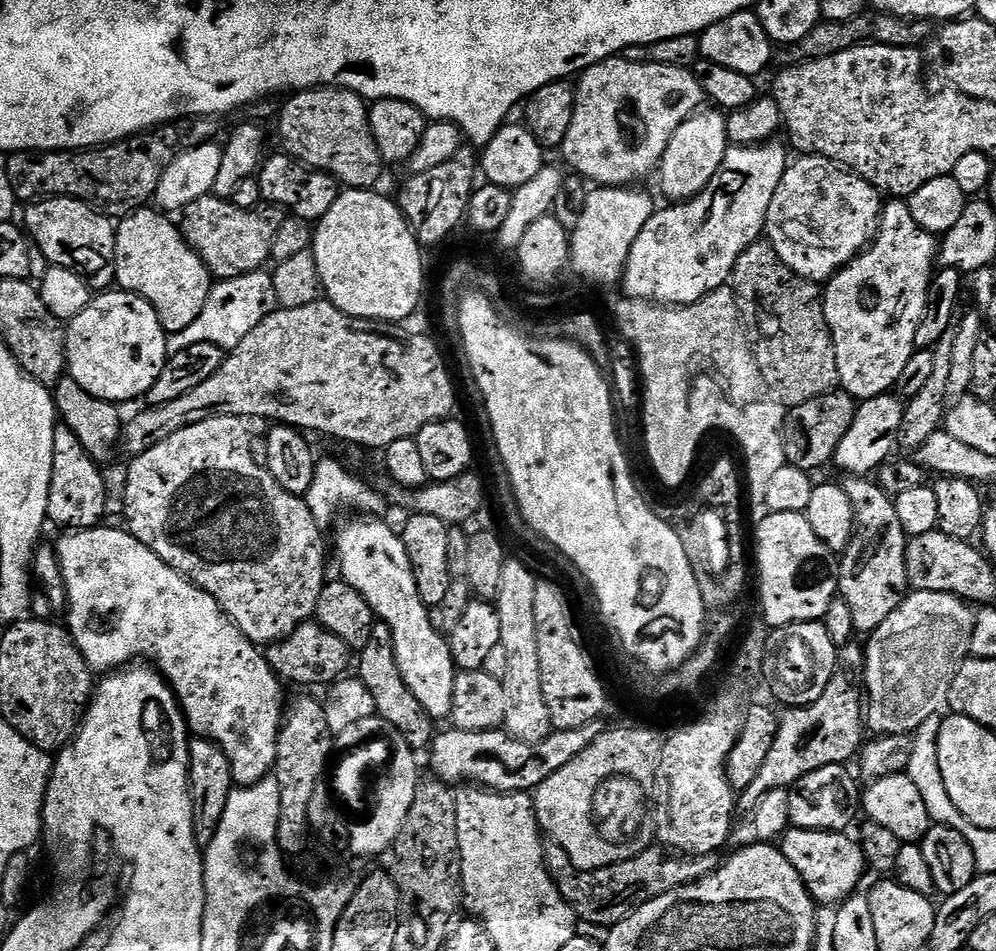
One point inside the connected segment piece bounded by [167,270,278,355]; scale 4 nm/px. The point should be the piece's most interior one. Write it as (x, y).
(236, 306)

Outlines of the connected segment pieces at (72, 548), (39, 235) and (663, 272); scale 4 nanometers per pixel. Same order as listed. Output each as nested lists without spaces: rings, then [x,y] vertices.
[[[97,526],[94,528],[86,528],[83,530],[72,530],[64,536],[60,541],[55,541],[54,547],[56,557],[62,566],[62,578],[66,582],[66,590],[68,591],[68,602],[66,605],[66,613],[68,612],[68,620],[66,619],[66,627],[72,634],[72,641],[78,646],[78,650],[82,654],[82,658],[88,663],[89,668],[96,674],[108,674],[113,670],[120,670],[125,667],[135,656],[149,656],[161,676],[168,681],[169,688],[175,694],[176,700],[180,704],[180,711],[184,713],[184,721],[188,723],[188,731],[193,737],[201,740],[211,740],[212,743],[222,750],[222,754],[230,760],[232,767],[232,783],[233,785],[248,788],[252,784],[264,780],[275,769],[276,766],[276,746],[279,740],[281,725],[285,720],[286,697],[284,698],[285,685],[277,676],[265,656],[257,645],[246,638],[246,634],[242,634],[240,627],[224,613],[222,606],[210,594],[206,594],[206,590],[202,590],[191,580],[187,580],[182,574],[178,574],[178,570],[174,570],[166,562],[162,562],[158,558],[158,554],[154,554],[154,550],[150,550],[142,542],[138,542],[138,538],[134,538],[131,532],[120,528],[104,528],[105,526]]]
[[[54,196],[27,205],[24,216],[28,219],[26,231],[35,247],[49,261],[49,265],[65,268],[83,278],[93,290],[108,290],[116,279],[117,225],[86,200],[69,196]]]
[[[769,142],[759,145],[755,148],[737,148],[729,146],[724,155],[724,161],[719,170],[714,174],[714,178],[710,178],[710,182],[704,189],[691,200],[673,203],[672,208],[664,208],[653,211],[650,222],[646,222],[646,226],[642,226],[642,234],[638,234],[638,238],[634,241],[634,246],[630,246],[630,258],[624,267],[624,279],[622,281],[623,295],[634,298],[635,300],[648,300],[652,304],[667,304],[669,306],[679,306],[681,304],[697,304],[699,300],[703,300],[710,292],[717,292],[720,288],[725,287],[731,281],[732,271],[738,262],[738,258],[744,252],[744,249],[757,243],[765,235],[766,229],[764,223],[768,217],[770,210],[770,202],[774,202],[774,190],[778,190],[778,182],[782,182],[782,174],[788,169],[790,163],[789,149],[777,142]]]

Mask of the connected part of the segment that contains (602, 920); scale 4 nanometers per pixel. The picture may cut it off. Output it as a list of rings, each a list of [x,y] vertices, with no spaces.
[[[549,843],[544,850],[544,865],[548,867],[552,881],[558,886],[562,898],[576,911],[577,921],[611,926],[625,920],[632,911],[683,884],[692,884],[716,871],[715,855],[674,858],[678,860],[652,860],[651,851],[645,850],[626,862],[611,864],[593,872],[584,872],[570,862],[562,846]]]

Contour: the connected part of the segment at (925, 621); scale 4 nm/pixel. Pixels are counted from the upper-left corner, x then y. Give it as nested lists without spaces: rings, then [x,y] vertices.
[[[912,592],[868,637],[863,645],[864,684],[866,689],[866,728],[873,737],[915,734],[926,718],[937,715],[945,707],[948,691],[961,664],[970,656],[970,642],[976,612],[959,596],[945,592]]]

